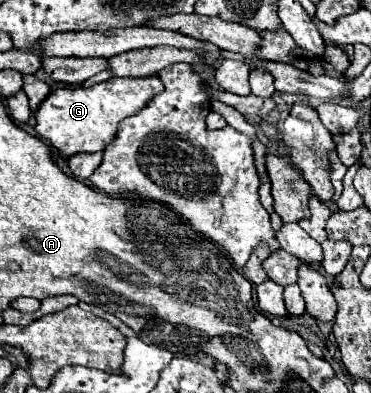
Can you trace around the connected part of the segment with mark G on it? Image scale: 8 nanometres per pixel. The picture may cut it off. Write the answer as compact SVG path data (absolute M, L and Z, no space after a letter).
M157 75L151 77L113 77L111 81L99 83L95 87L83 89L83 87L61 87L55 89L43 105L33 113L35 115L35 131L41 139L49 141L51 147L55 147L61 155L71 157L81 151L103 151L117 133L119 121L123 121L129 115L135 115L139 109L143 109L151 99L155 99L159 93L163 93L163 83Z

